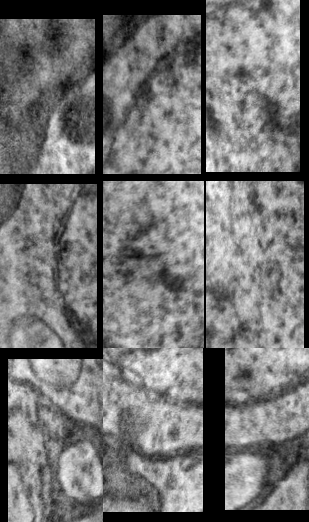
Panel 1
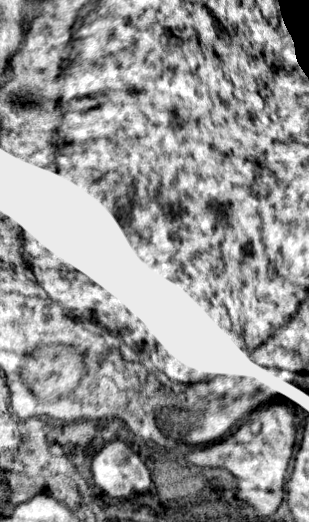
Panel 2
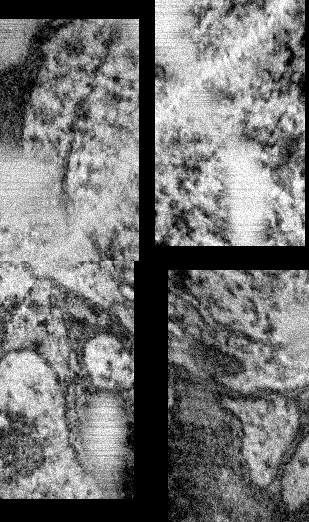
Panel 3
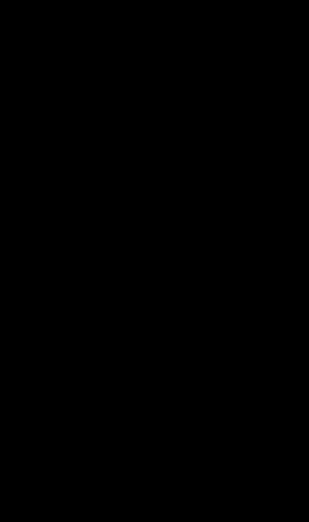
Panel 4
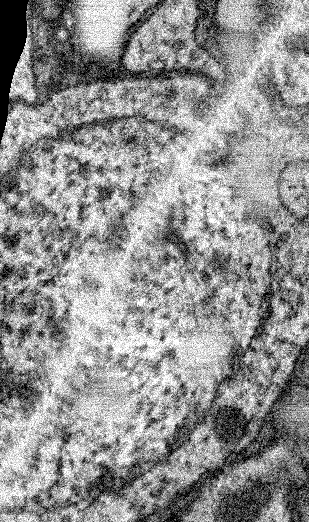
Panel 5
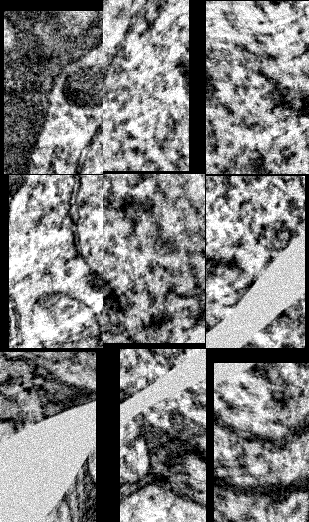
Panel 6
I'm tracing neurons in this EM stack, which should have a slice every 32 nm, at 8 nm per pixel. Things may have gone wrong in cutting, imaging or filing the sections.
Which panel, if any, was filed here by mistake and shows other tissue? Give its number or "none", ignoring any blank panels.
none

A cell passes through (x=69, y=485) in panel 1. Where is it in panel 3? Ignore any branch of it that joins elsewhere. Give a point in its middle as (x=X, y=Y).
(x=111, y=366)

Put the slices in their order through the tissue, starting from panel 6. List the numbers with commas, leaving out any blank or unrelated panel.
6, 1, 5, 2, 3

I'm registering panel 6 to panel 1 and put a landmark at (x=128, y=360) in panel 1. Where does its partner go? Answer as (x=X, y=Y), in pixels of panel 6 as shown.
(x=143, y=335)

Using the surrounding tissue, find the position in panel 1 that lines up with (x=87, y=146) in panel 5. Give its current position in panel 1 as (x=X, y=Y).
(x=287, y=364)

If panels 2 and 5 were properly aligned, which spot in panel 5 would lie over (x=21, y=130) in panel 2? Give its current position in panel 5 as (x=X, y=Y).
(x=250, y=397)

